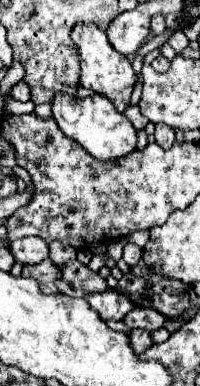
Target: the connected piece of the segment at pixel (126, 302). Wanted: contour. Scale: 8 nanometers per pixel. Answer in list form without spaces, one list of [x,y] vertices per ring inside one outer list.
[[[102,291],[102,293],[92,293],[86,297],[86,301],[90,303],[92,309],[98,311],[98,315],[104,321],[122,321],[126,317],[126,313],[130,313],[134,309],[132,301],[128,297],[122,297],[116,291]]]

